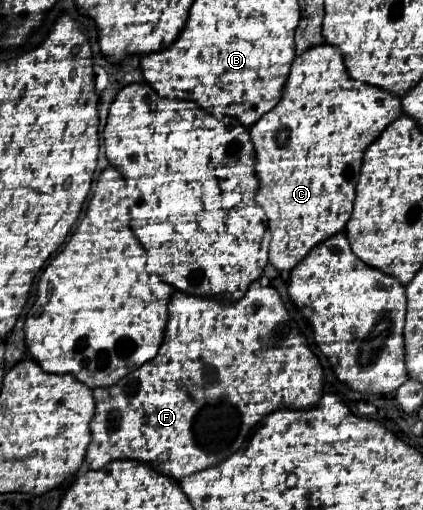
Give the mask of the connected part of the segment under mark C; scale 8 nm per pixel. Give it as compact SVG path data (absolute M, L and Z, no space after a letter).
M323 43L295 57L281 101L249 129L255 147L255 175L259 179L255 201L267 213L267 227L273 235L269 263L275 269L291 271L317 243L345 229L353 211L363 153L399 115L403 115L399 97L369 83L353 81L345 71L343 55L337 47Z

